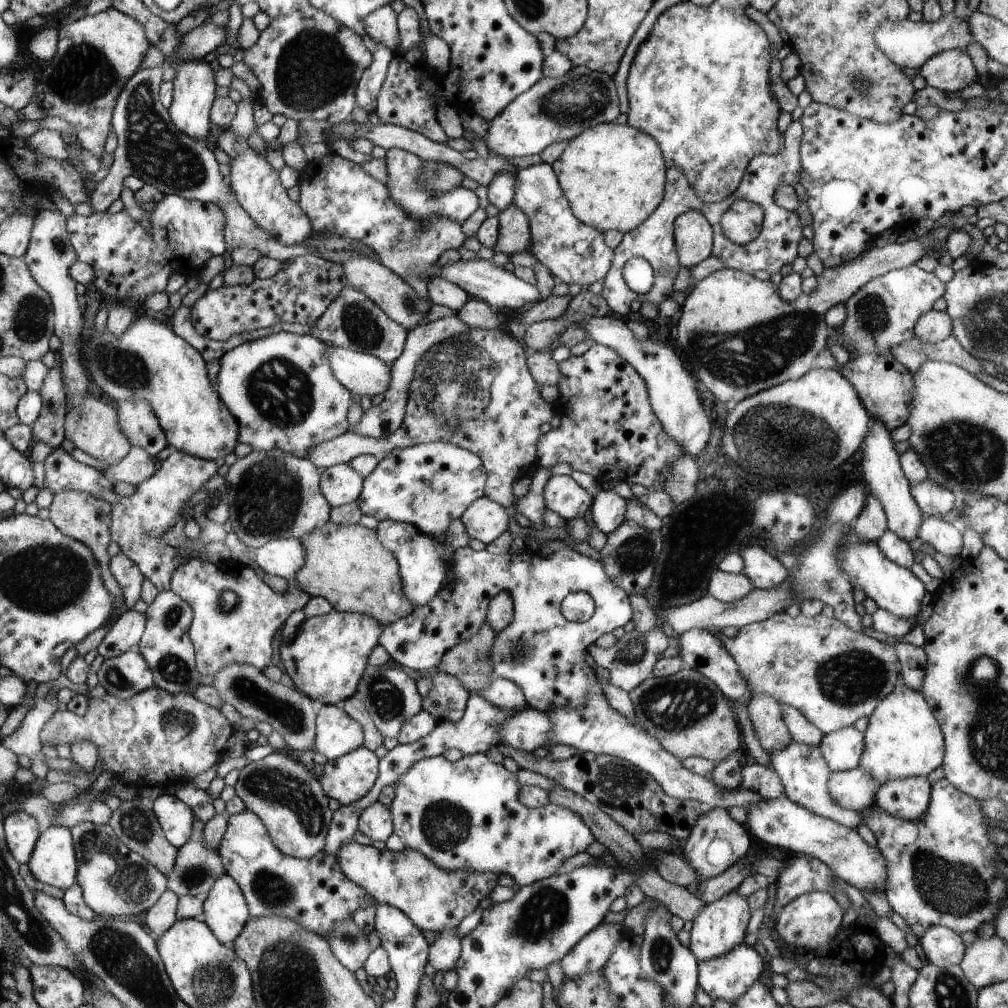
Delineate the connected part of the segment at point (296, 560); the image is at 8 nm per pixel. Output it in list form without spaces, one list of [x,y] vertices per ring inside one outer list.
[[[276,539],[256,549],[256,564],[272,576],[288,581],[306,564],[306,546],[301,539]]]

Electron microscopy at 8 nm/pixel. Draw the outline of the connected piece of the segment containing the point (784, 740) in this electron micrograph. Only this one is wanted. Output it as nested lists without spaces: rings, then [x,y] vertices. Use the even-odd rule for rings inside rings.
[[[756,694],[748,702],[748,718],[752,724],[755,737],[758,739],[761,748],[770,756],[774,750],[782,750],[788,744],[792,744],[793,736],[785,723],[785,717],[782,716],[781,702],[768,694]]]

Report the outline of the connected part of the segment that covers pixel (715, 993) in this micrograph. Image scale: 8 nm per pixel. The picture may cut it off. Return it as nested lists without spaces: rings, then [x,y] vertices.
[[[740,944],[730,952],[698,963],[698,984],[712,1000],[734,1002],[749,990],[762,974],[764,962],[754,946]]]

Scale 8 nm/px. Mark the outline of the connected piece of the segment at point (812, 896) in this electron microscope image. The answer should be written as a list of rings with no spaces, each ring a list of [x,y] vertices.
[[[803,892],[779,910],[775,918],[776,932],[790,948],[820,948],[834,940],[842,926],[843,908],[827,892]]]

